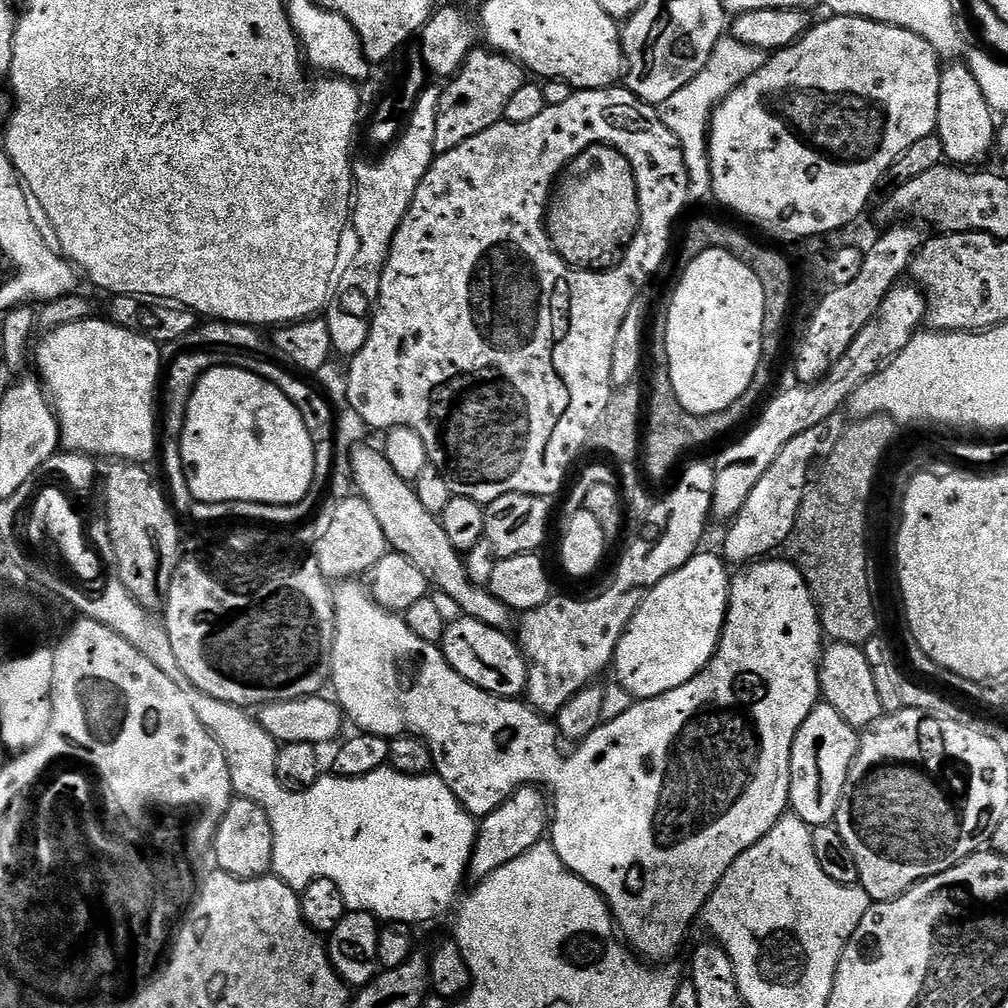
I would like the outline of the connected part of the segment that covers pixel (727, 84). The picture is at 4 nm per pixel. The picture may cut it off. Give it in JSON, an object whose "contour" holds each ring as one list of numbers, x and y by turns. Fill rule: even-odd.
{"contour":[[731,35,719,40,706,62,706,66,678,94,666,98,666,102,658,105,662,122,678,138,678,146,682,146,682,158,686,162,688,175,689,201,709,199,712,196,712,175,710,174,710,158,708,157,708,128,712,124,712,115,720,101,726,99,734,89,750,74,762,70,766,53,761,48,746,46,746,42,738,42]]}

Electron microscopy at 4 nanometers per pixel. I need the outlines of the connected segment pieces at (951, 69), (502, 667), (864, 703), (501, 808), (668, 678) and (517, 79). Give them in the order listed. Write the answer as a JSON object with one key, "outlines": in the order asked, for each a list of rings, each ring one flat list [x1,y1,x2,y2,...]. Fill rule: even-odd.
{"outlines":[[[948,62,941,67,938,86,938,118,934,135,942,142,945,161,956,166,980,166,998,144,998,116,986,102,978,78,963,62]],[[461,614,444,629,438,647,444,651,446,662,466,682,478,686,495,696,520,698,528,687,528,661,525,660,520,645,515,639,508,637,507,631,486,626,486,622,478,622,474,618]],[[832,642,823,649,820,657,820,695,823,703,834,706,834,710,846,718,848,725,857,730,869,728,886,712,886,700,876,683,876,674,859,644]],[[520,786,513,792,516,793,513,796,512,793,505,795,501,804,479,821,480,829,476,832,476,841,473,844,471,841,472,857,468,860,468,868,476,875,477,881,486,879,494,870,514,862,514,858,522,858,522,854,541,843,549,831,549,797,536,786]],[[701,550,686,566,662,578,628,623,616,647,614,680,626,686,637,701,661,696,690,682,712,661,724,633,730,587,729,565,717,553,716,556]],[[484,46,473,48,460,71,447,81,448,89,445,87,441,91,434,126,433,153,454,150,454,146,466,142,466,138,474,138,474,134,482,134,482,130,490,130,490,126,501,123,510,97,522,90,525,82,524,65,511,56,493,52]]]}

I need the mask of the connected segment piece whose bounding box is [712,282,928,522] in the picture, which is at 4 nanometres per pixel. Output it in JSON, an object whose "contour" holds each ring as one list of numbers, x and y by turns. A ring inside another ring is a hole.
{"contour":[[912,282,897,284,895,288,888,291,882,306,876,311,874,318,870,318,870,322,866,322,866,326,858,334,858,338,854,338,854,342,850,342,850,350,846,350,846,354,842,354,842,358,838,358,838,362,834,362,834,366,822,379,817,380,815,384,788,388,785,392,778,393,768,405,765,403,763,405,764,413,760,417,758,417,759,415,755,417,756,425,737,444,730,445,717,460,714,460,716,477,712,495,712,516,715,519,724,520,723,522,730,522,736,517,742,510,742,506,746,506,746,498,750,498,750,490,754,490,754,486,758,486,762,474,766,474,766,470,770,470,770,465,774,463,774,458,778,458,778,454,782,454,782,446,786,446,786,442,790,442,790,438,798,438,798,434,837,415,847,405,854,390,858,390,858,386,862,386,862,382,866,382,874,374,878,374,895,356,902,354,902,350,906,350,912,337,921,331,927,315,928,302,925,293]]}

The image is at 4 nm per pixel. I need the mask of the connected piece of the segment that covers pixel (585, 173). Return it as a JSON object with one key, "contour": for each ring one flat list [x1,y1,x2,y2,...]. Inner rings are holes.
{"contour":[[592,144,582,154,578,154,566,165,550,207,546,212,548,237,552,240,552,249,573,268,581,270,607,270,616,267,628,255,628,248,640,229,640,203,634,170,630,162,616,148,608,144]]}

